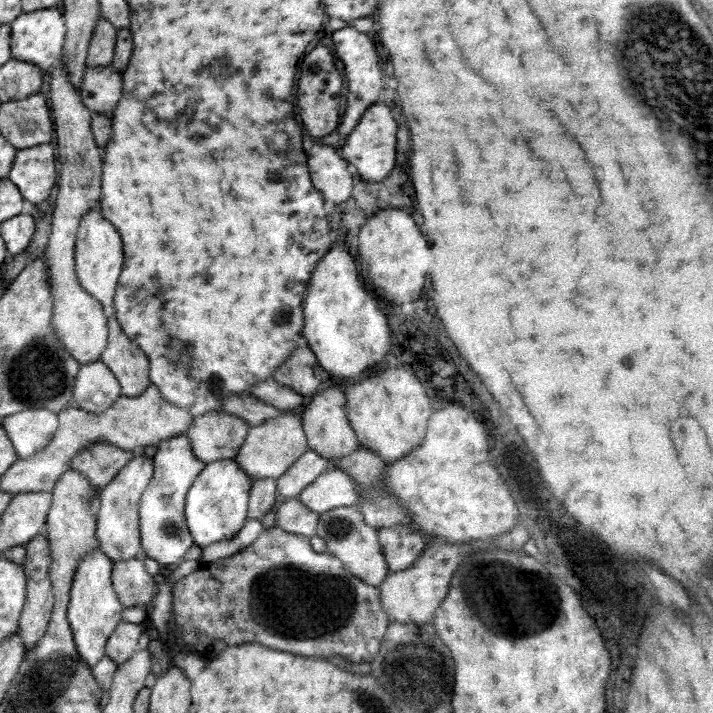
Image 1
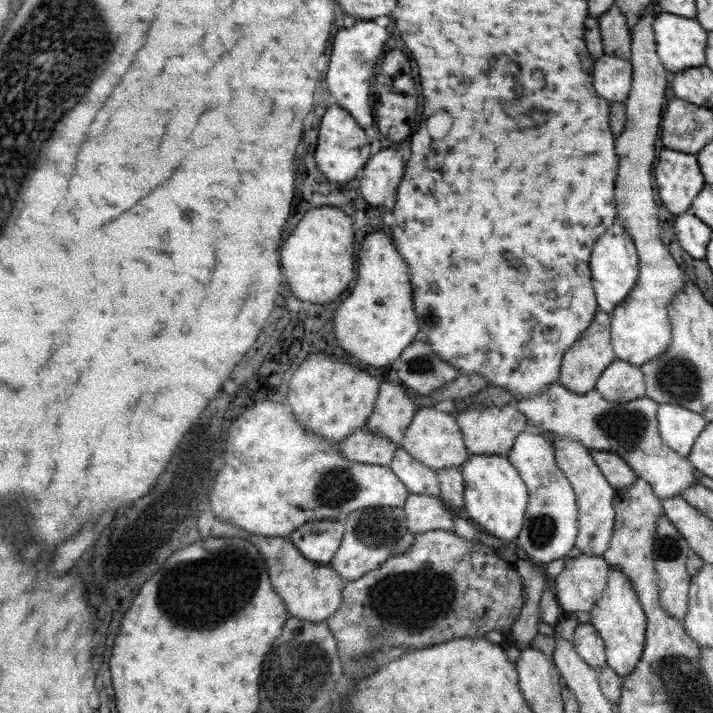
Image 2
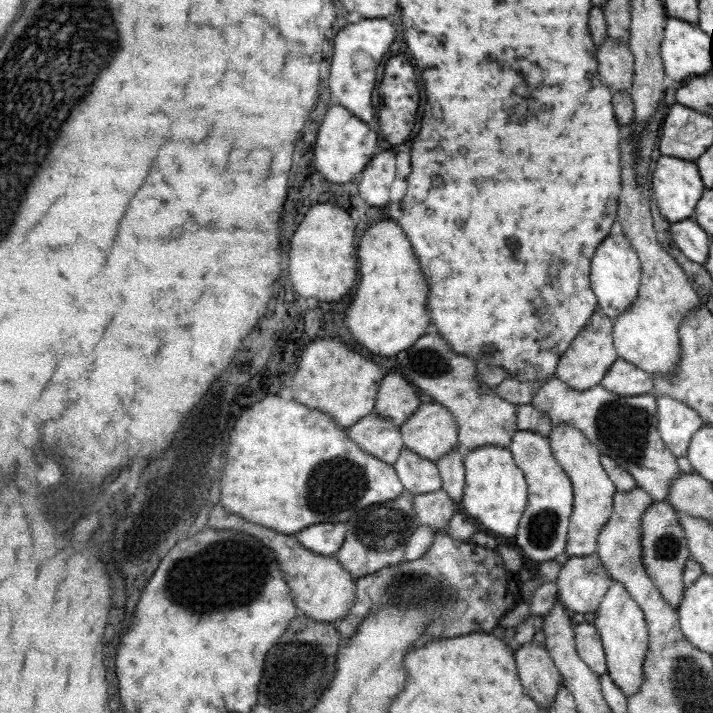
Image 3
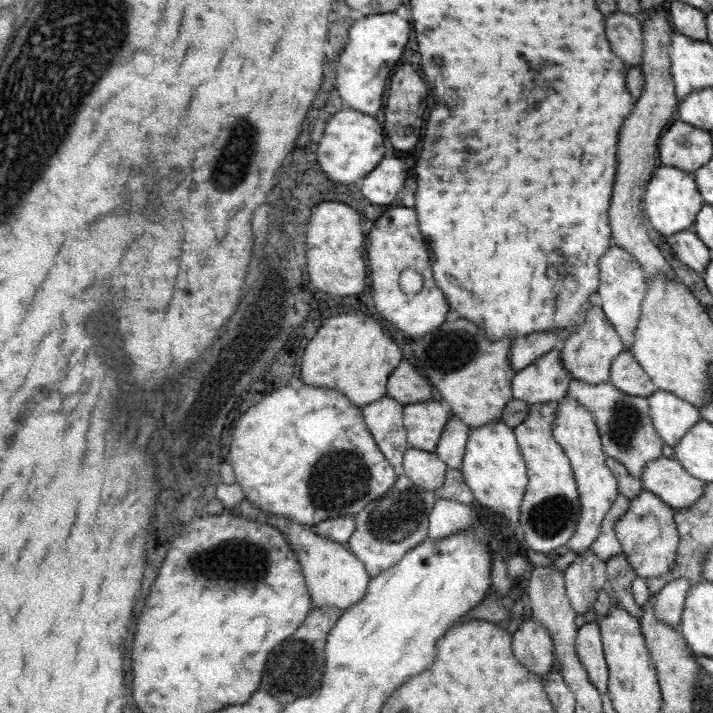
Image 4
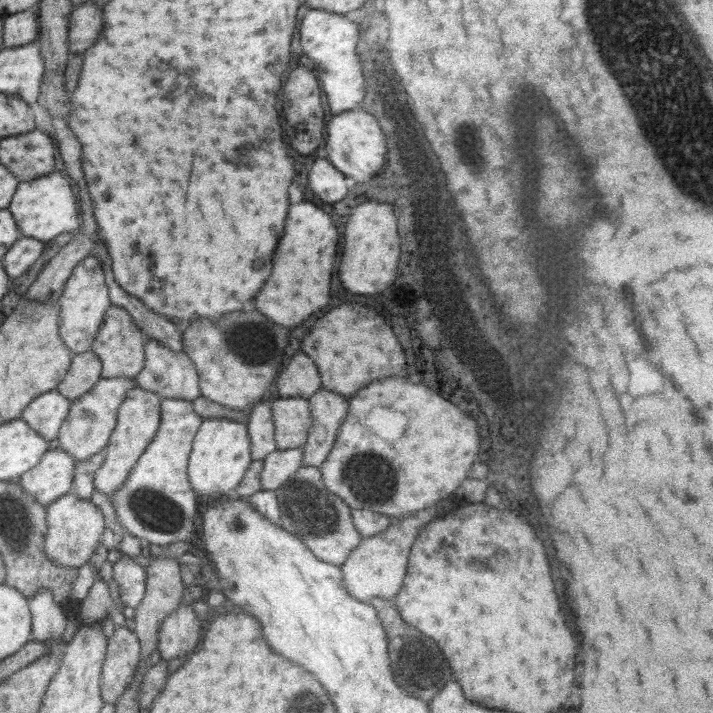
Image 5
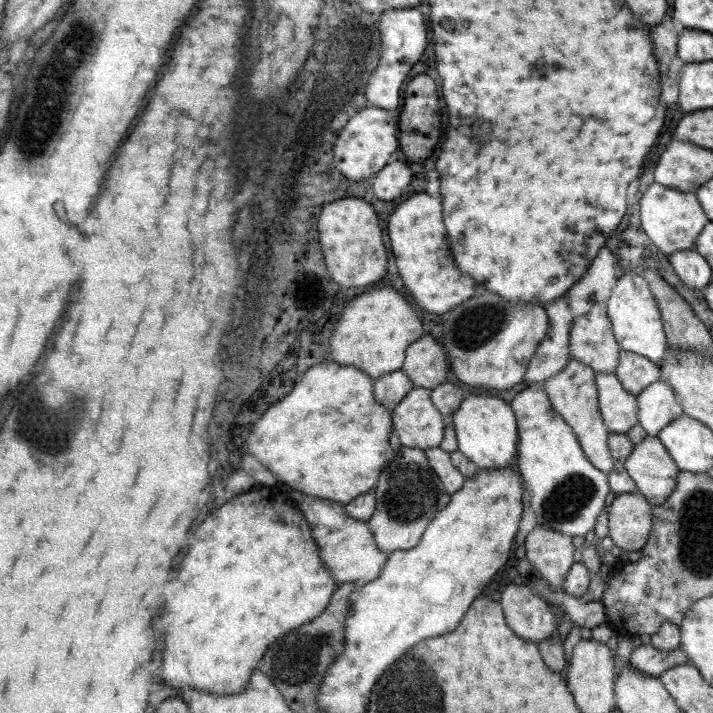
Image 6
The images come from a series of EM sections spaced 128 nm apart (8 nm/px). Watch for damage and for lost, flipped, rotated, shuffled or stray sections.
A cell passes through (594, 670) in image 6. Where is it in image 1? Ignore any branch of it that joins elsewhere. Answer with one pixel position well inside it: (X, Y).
(125, 638)

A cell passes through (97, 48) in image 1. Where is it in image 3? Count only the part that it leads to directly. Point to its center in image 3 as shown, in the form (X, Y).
(618, 14)

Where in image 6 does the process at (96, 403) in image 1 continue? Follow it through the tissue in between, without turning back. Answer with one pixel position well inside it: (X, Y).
(637, 373)

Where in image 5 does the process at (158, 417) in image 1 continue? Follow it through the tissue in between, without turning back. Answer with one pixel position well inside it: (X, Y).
(84, 432)

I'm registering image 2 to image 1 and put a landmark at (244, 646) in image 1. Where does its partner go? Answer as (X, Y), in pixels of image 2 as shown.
(468, 646)

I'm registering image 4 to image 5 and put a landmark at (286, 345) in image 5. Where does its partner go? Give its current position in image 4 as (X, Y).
(426, 345)

